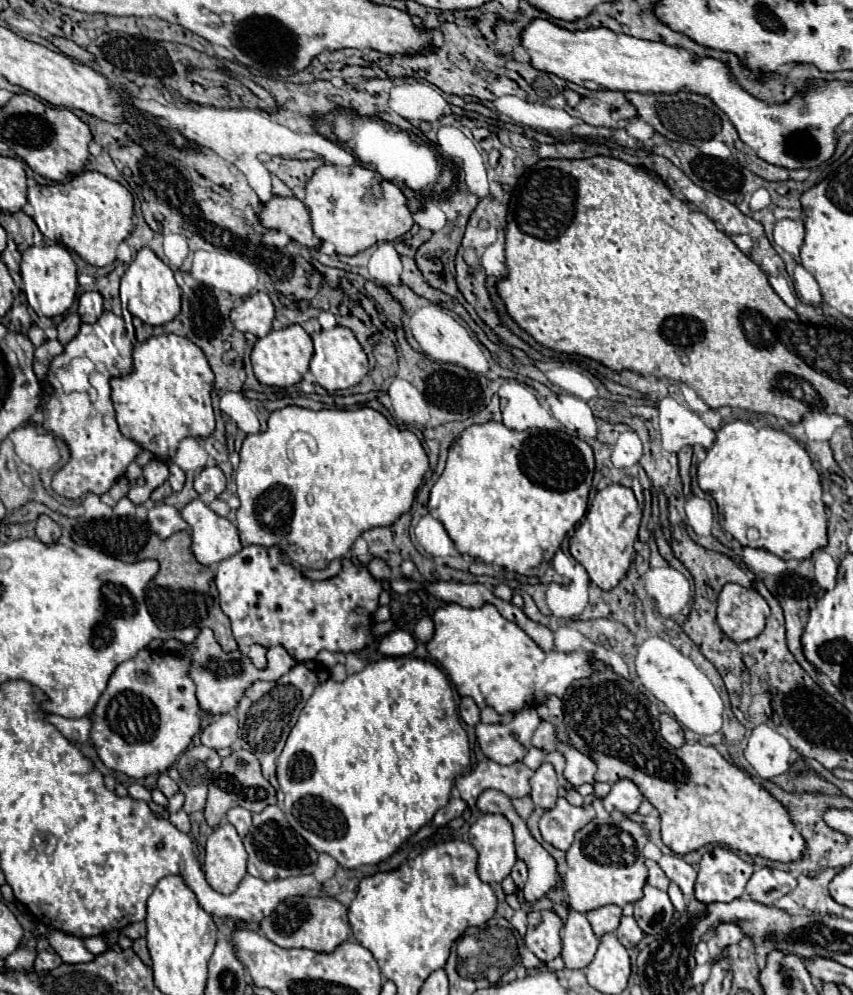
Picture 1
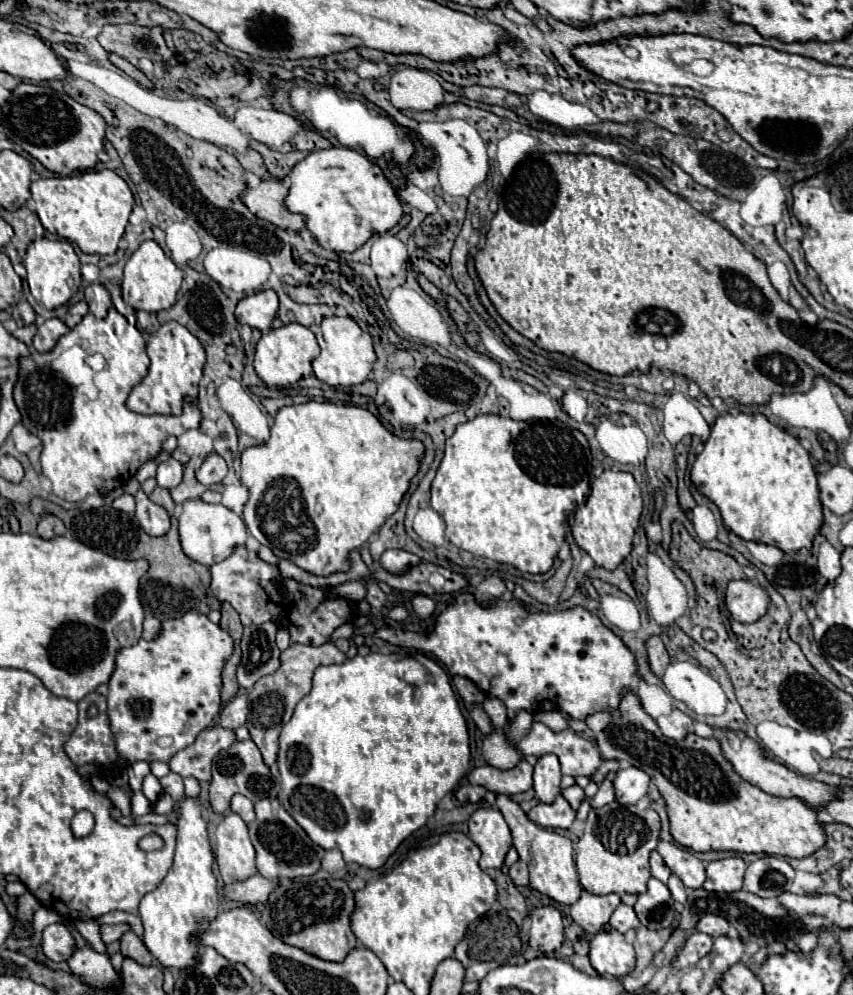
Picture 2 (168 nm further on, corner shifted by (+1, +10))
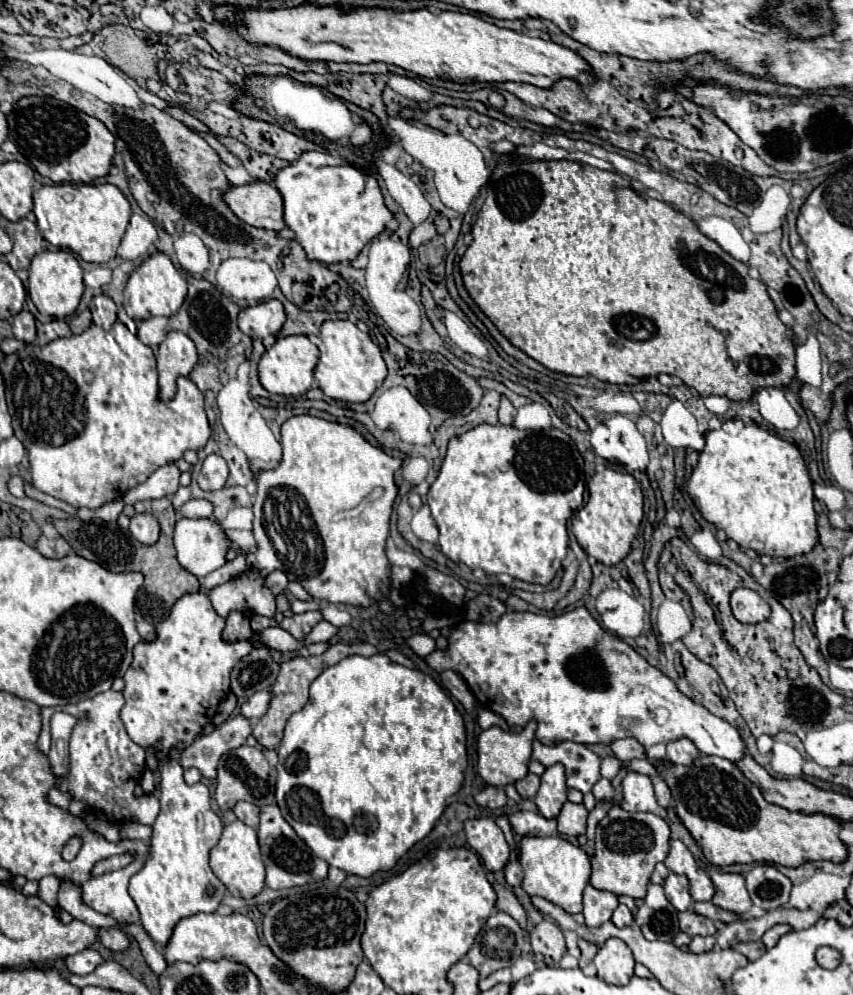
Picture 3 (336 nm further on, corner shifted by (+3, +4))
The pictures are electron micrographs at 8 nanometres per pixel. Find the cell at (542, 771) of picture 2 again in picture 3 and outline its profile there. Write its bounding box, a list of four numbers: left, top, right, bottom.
[534,764,566,818]

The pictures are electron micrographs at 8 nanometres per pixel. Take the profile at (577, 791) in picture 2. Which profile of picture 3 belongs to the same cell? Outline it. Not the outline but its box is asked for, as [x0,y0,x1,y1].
[558,802,588,836]

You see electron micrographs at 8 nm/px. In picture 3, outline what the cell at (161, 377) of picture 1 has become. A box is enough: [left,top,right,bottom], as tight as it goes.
[156,332,198,402]

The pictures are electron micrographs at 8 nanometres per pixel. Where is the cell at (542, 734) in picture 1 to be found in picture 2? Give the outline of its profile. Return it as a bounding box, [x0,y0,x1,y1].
[518,722,602,778]

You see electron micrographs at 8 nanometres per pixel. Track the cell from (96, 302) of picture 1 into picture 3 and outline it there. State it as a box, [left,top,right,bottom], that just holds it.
[90,294,117,330]

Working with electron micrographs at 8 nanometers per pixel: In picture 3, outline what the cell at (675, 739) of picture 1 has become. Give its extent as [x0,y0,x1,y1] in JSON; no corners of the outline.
[666,738,698,766]

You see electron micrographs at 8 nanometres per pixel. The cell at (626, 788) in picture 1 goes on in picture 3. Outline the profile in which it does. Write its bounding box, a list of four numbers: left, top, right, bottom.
[620,772,666,818]

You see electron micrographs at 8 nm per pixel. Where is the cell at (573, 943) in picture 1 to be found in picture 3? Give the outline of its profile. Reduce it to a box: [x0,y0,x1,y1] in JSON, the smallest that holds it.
[520,836,590,914]

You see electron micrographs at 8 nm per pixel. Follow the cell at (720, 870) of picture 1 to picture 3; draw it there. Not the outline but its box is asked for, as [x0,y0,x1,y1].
[710,872,752,914]

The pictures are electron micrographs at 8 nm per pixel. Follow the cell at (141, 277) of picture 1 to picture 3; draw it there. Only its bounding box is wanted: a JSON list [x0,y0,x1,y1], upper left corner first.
[126,252,186,320]

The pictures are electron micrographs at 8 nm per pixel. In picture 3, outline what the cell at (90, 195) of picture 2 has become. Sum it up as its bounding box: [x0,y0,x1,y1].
[34,184,130,264]

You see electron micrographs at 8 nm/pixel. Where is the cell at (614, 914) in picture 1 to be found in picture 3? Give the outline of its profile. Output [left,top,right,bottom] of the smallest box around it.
[582,886,618,928]

